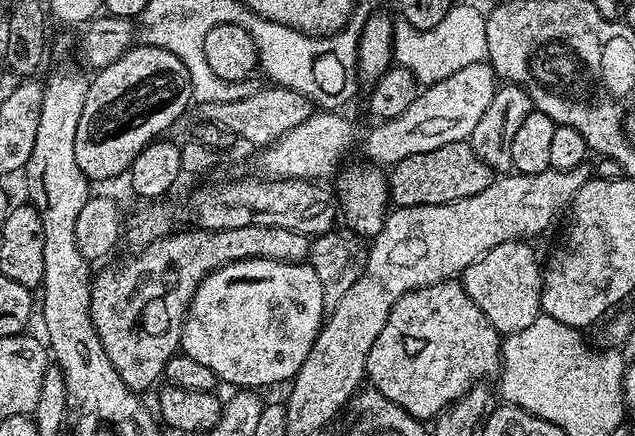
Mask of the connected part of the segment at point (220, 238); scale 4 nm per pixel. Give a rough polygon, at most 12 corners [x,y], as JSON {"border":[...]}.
{"border":[[258,224],[173,230],[96,273],[89,311],[144,393],[178,355],[207,274],[301,262],[308,235]]}

